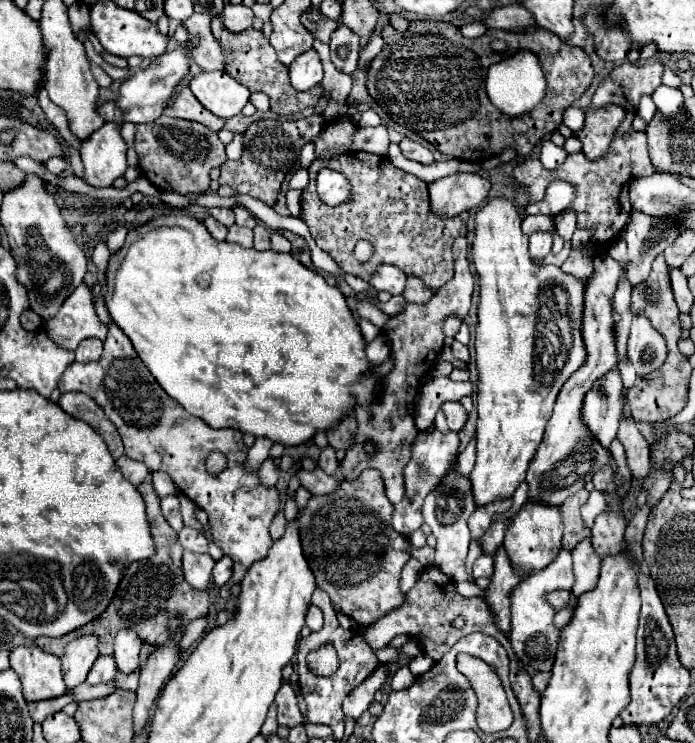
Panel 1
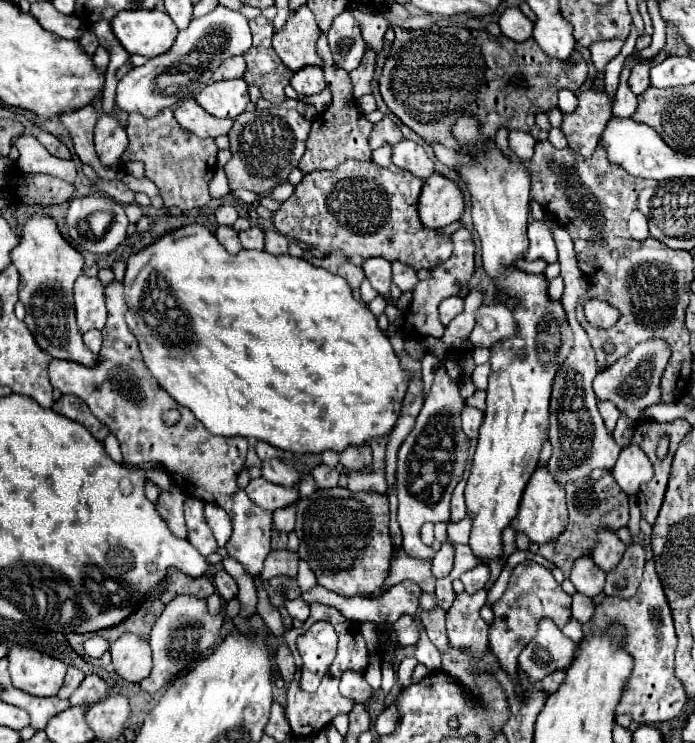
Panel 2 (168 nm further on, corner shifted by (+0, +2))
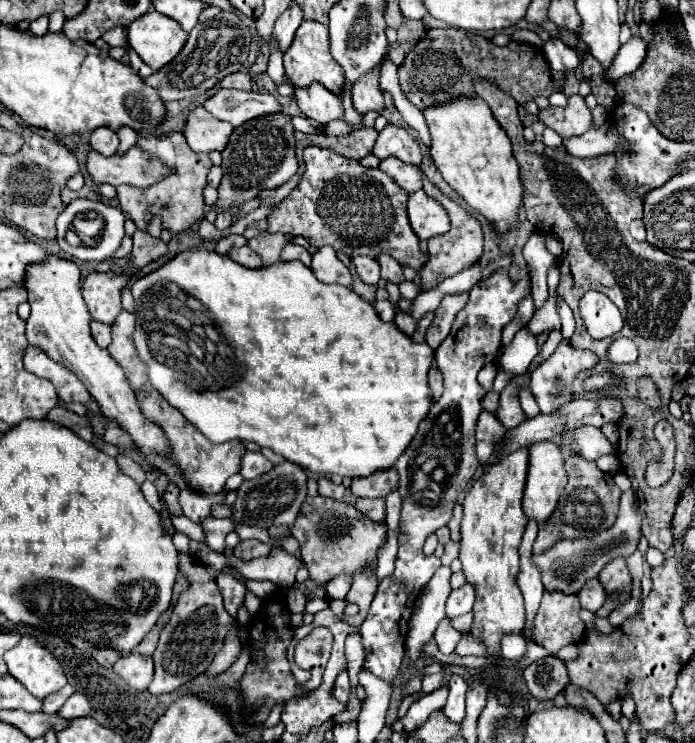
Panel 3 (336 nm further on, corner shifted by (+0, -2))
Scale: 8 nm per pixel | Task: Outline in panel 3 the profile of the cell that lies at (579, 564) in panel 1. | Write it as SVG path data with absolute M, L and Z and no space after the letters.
M594 578L594 582L586 582L586 586L584 586L584 590L580 590L578 598L580 598L582 608L586 608L586 610L590 610L590 612L596 612L596 610L604 604L606 592L604 592L604 588L600 586L600 582Z

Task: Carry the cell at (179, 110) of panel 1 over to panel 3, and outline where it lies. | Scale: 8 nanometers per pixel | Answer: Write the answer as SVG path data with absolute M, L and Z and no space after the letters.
M196 106L188 114L184 136L194 152L222 152L232 134L232 124L214 118L206 108Z

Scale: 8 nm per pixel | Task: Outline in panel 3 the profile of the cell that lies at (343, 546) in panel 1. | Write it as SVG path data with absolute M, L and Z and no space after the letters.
M308 496L300 508L296 522L292 524L292 536L300 542L300 556L316 584L330 582L336 574L354 574L360 566L376 566L378 548L386 542L386 524L368 522L354 506L324 498Z

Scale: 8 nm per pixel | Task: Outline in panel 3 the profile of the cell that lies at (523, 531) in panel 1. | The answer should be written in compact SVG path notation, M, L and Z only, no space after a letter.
M544 440L536 442L528 448L528 476L526 476L526 490L524 490L524 512L528 518L536 518L538 522L546 522L554 508L556 502L566 486L566 470L564 470L564 454L558 448L556 442Z

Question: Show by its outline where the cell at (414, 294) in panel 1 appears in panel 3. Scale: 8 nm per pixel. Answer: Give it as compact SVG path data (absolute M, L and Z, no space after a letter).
M380 254L378 258L378 264L380 264L380 270L382 270L382 278L386 282L394 282L394 284L400 284L404 280L402 276L402 266L388 254Z

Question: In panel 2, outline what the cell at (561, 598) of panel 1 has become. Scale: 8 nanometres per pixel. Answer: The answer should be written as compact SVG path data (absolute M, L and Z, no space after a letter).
M526 560L512 570L506 592L494 604L494 622L490 624L488 630L490 648L494 650L494 654L498 656L498 660L502 662L502 666L508 670L512 678L516 678L518 654L536 634L536 622L542 616L548 616L562 628L570 618L570 606L572 606L570 594L562 590L562 586L554 580L548 568L536 564L534 560Z

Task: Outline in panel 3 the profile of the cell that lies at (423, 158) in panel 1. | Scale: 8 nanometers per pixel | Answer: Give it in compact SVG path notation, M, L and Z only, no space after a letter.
M386 158L386 160L380 162L378 168L382 172L386 172L408 194L422 188L422 172L416 166L408 166L404 162L400 162L398 158Z

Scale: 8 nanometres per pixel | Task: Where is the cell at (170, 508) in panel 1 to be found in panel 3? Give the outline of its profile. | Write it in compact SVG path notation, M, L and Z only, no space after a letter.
M118 454L118 456L116 456L116 462L118 462L118 468L120 468L126 476L130 476L134 482L142 484L142 482L146 480L144 470L142 470L140 464L136 464L132 458L128 458L128 456L124 456L124 454Z

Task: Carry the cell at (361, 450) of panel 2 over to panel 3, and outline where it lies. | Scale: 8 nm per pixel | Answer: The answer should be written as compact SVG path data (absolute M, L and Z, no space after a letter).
M396 468L380 474L372 474L368 478L354 478L352 480L352 494L362 498L386 498L392 490L398 488L398 472Z

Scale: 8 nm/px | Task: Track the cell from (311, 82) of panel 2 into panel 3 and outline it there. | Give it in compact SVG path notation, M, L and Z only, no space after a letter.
M316 82L308 88L296 88L294 96L300 110L322 126L344 116L342 100L332 96L328 90L324 90L324 86L316 86Z

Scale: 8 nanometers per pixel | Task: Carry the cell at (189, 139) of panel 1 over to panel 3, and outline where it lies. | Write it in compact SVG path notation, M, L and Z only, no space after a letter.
M172 132L172 134L166 134L162 138L140 138L138 146L144 148L146 152L150 152L152 156L160 158L164 164L174 166L176 174L168 176L166 180L160 180L152 188L144 188L144 190L132 188L132 186L118 188L120 208L128 214L128 218L142 232L148 232L148 224L154 216L162 218L164 230L170 230L170 232L188 230L194 222L204 218L206 204L204 204L204 198L202 198L202 188L206 186L206 174L212 168L208 154L196 154L194 150L190 150L184 134L180 134L180 132Z

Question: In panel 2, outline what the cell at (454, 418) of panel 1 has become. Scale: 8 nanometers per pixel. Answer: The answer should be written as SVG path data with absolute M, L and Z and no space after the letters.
M470 406L462 408L462 430L468 438L478 436L478 428L480 428L482 418L484 418L482 414L484 414L482 410L476 410L476 408L470 408Z

